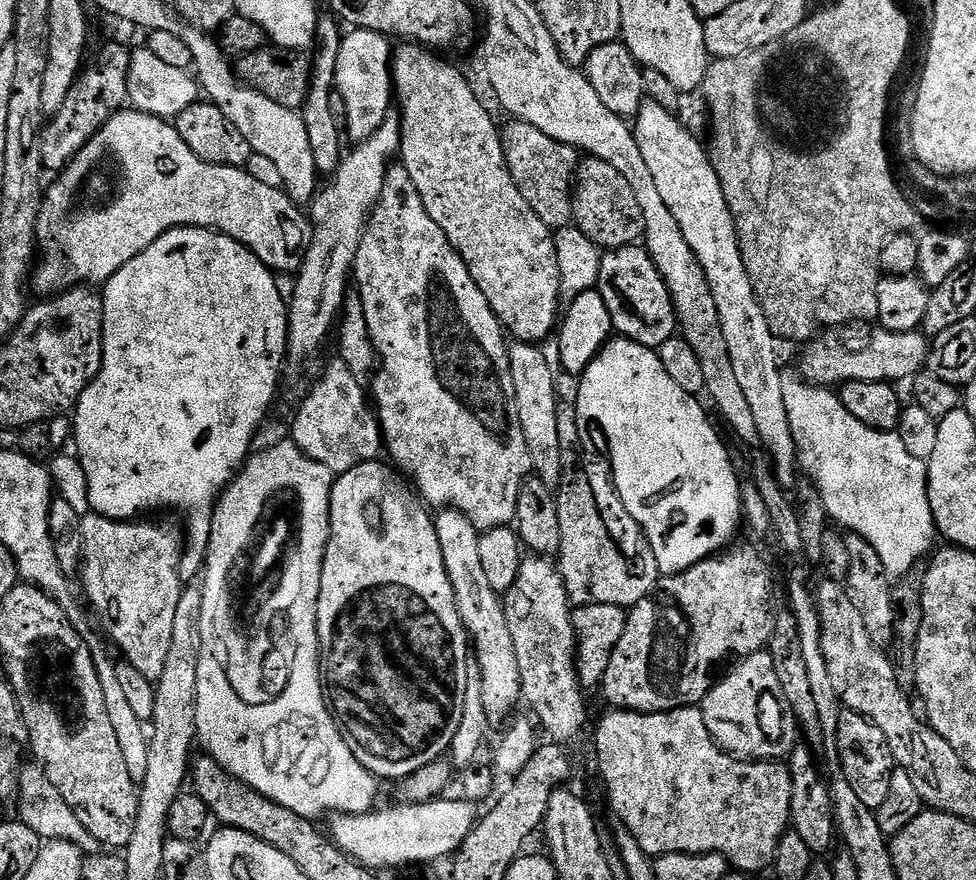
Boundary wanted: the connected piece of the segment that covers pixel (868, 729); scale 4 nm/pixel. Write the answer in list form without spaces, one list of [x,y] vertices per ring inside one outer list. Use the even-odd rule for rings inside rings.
[[[844,710],[841,713],[840,721],[836,724],[836,752],[840,755],[839,771],[868,808],[878,809],[886,800],[894,767],[890,742],[886,734],[878,730],[876,723],[867,720],[862,714],[851,710]]]

